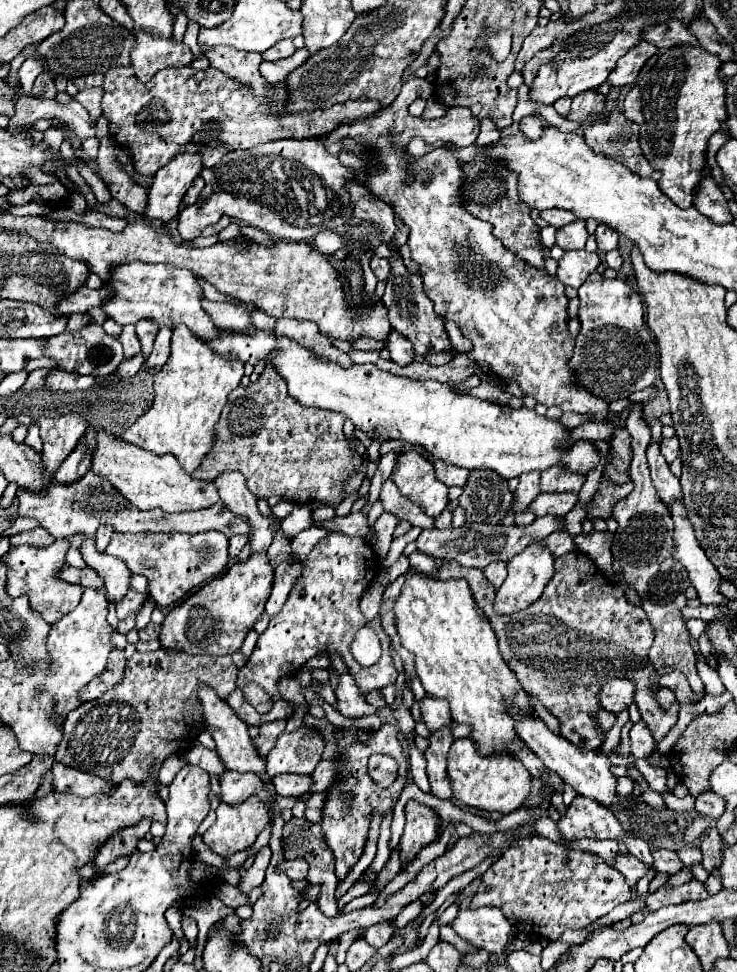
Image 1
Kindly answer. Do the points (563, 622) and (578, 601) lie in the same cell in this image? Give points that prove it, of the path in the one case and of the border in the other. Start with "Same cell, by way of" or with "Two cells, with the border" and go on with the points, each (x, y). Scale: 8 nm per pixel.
Same cell, by way of (564, 606)

